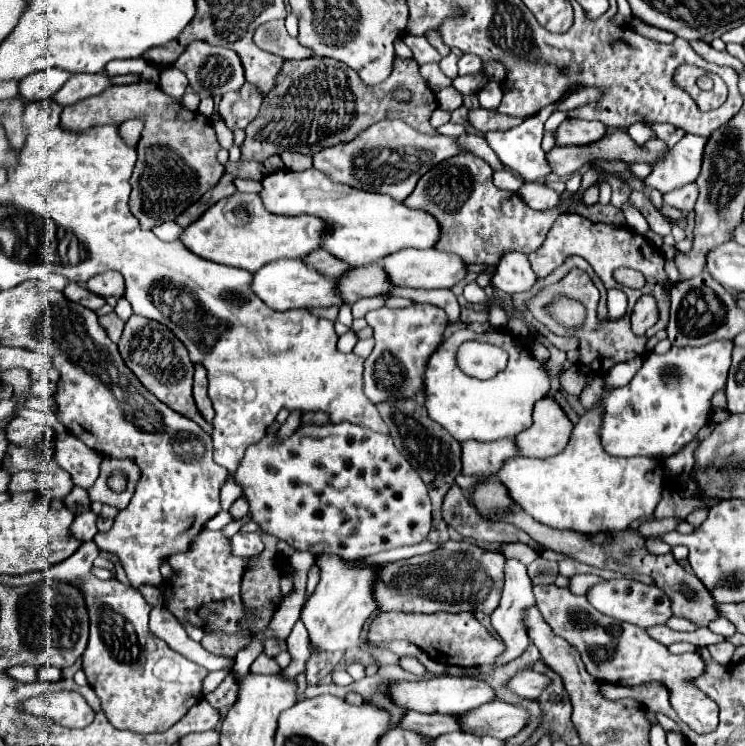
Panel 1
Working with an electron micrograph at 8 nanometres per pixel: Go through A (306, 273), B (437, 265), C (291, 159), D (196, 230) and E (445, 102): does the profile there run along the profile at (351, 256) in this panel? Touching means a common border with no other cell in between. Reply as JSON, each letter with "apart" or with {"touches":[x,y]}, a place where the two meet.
{"A":"apart","B":{"touches":[406,248]},"C":{"touches":[297,171]},"D":{"touches":[296,215]},"E":"apart"}

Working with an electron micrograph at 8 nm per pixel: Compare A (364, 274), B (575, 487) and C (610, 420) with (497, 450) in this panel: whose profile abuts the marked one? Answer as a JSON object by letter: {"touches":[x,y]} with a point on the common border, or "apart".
{"A":"apart","B":{"touches":[504,463]},"C":"apart"}

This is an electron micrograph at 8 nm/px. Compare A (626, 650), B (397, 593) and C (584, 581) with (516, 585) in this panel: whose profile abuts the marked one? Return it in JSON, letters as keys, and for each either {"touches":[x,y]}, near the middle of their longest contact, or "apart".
{"A":{"touches":[533,594]},"B":{"touches":[502,586]},"C":"apart"}

